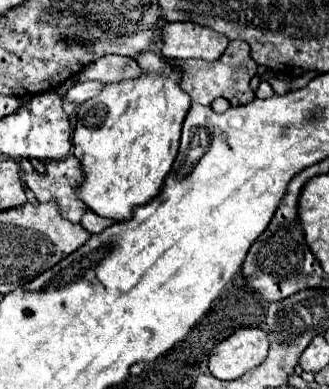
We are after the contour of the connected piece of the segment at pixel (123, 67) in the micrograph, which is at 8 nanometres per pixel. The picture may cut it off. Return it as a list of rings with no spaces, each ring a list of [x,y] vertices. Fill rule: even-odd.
[[[110,54],[110,56],[102,56],[96,62],[88,64],[80,72],[78,82],[98,80],[102,84],[108,84],[108,82],[116,82],[116,80],[122,80],[122,78],[134,78],[138,74],[140,74],[140,66],[136,64],[134,58]]]

